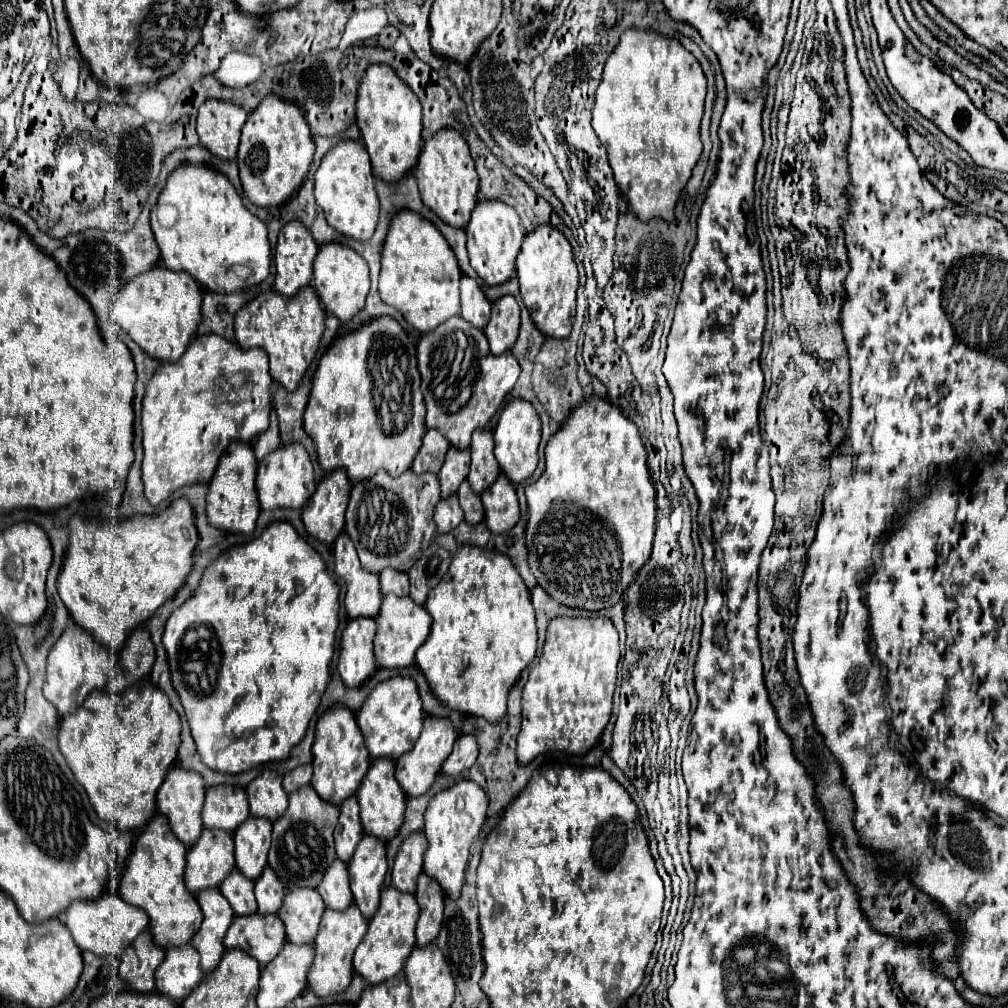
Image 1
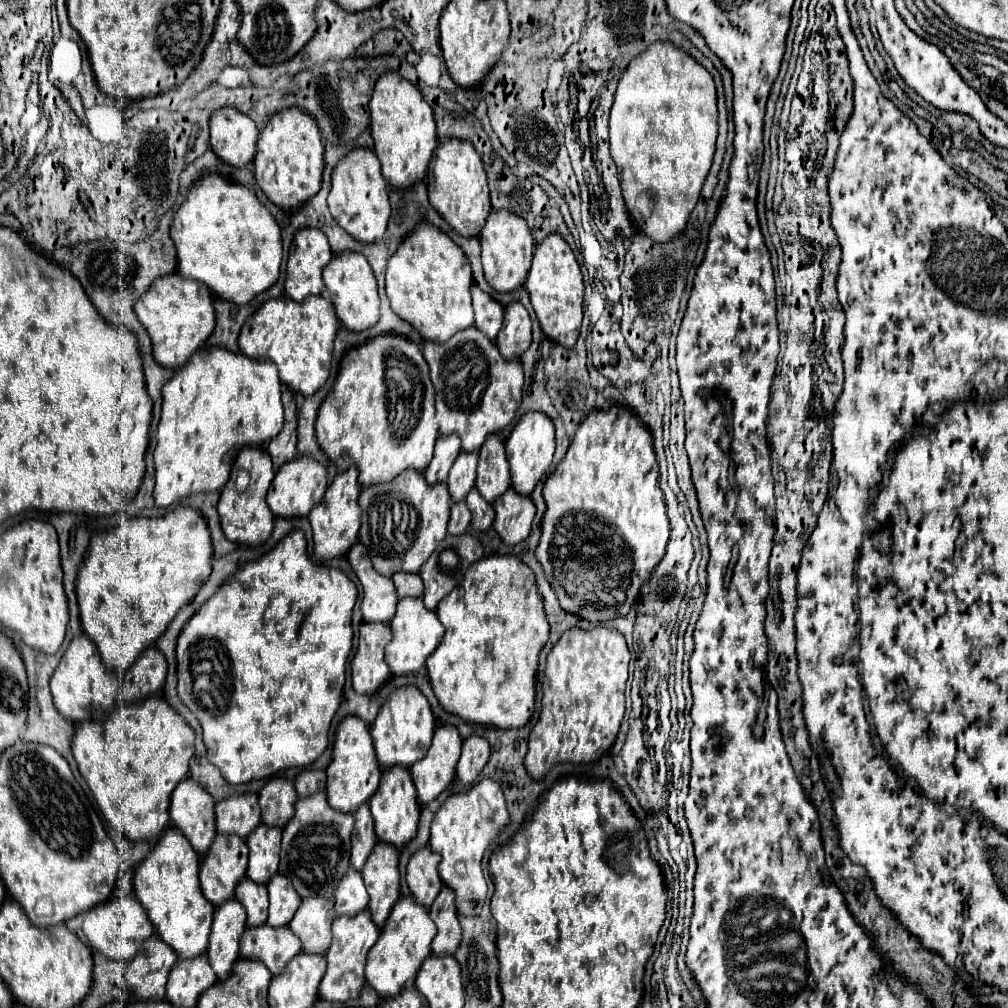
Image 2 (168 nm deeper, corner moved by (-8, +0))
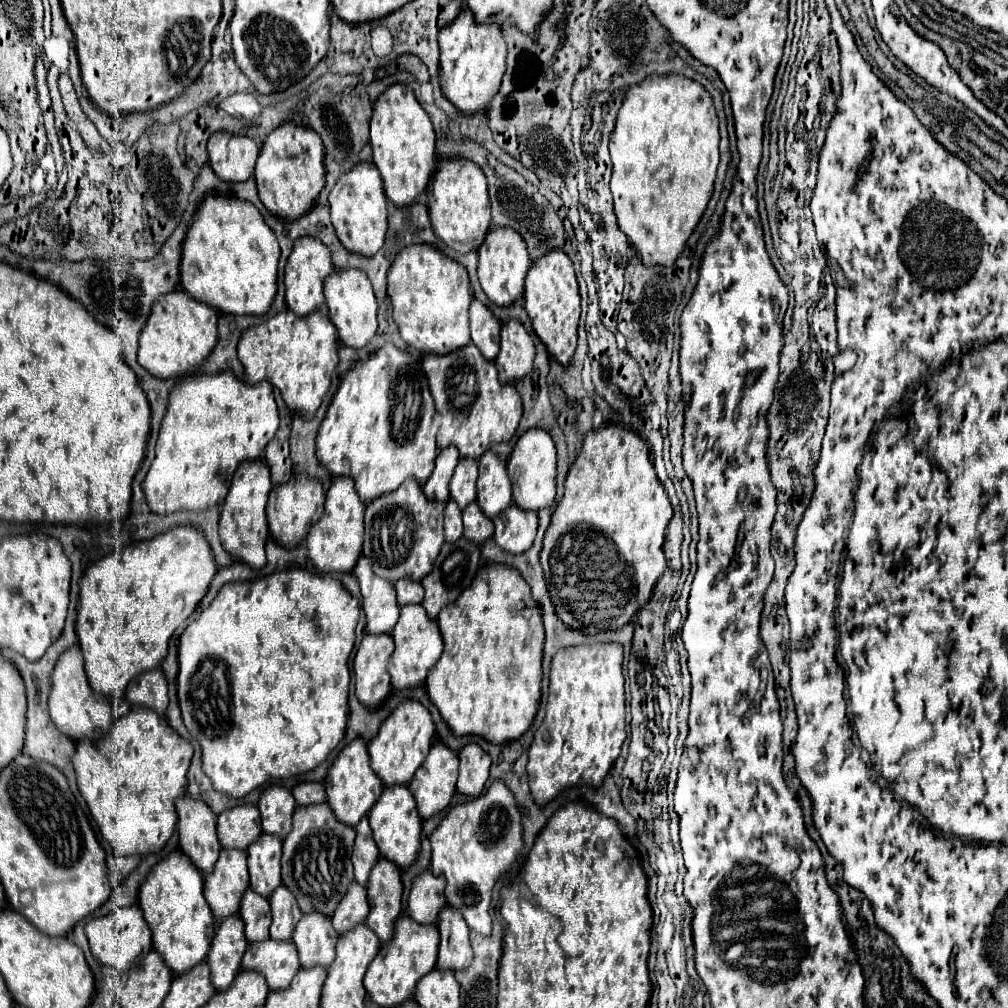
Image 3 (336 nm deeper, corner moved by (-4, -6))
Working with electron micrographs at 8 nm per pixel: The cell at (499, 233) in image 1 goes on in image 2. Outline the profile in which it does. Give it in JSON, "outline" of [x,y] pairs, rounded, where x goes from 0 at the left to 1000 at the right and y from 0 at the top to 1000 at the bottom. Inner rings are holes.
{"outline":[[[487,208],[475,232],[475,240],[477,240],[477,258],[479,258],[481,278],[485,280],[485,284],[495,290],[507,290],[519,284],[523,276],[523,268],[527,264],[527,254],[531,244],[529,234],[525,232],[523,220],[505,208]]]}

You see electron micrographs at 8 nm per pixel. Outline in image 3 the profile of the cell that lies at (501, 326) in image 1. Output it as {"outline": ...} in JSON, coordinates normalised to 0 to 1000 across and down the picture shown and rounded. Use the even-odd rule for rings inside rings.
{"outline":[[[507,317],[497,325],[497,349],[491,355],[495,377],[511,381],[529,367],[531,341],[515,317]]]}

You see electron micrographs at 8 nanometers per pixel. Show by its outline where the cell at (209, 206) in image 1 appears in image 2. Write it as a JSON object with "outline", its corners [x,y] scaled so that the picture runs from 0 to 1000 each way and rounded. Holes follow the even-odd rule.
{"outline":[[[201,173],[186,188],[184,200],[178,204],[170,220],[170,238],[176,248],[176,270],[184,276],[205,282],[215,294],[225,296],[225,300],[245,302],[251,294],[269,286],[277,276],[281,242],[273,216],[255,198],[249,187],[223,179],[217,173]]]}

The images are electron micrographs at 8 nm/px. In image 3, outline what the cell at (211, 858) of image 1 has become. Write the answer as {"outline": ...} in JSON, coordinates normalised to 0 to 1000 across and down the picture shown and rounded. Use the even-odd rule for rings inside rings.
{"outline":[[[219,843],[215,861],[203,869],[203,893],[207,893],[209,905],[215,915],[233,909],[239,899],[239,891],[247,881],[245,845],[243,843]]]}

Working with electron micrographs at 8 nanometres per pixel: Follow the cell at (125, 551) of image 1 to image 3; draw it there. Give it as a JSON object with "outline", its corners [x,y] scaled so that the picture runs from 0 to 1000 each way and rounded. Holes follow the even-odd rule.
{"outline":[[[174,522],[154,534],[124,542],[122,546],[106,550],[88,560],[80,573],[74,627],[84,651],[84,667],[92,687],[111,696],[119,696],[124,692],[126,679],[132,671],[160,661],[172,627],[193,607],[205,589],[213,567],[215,562],[209,544],[201,528],[191,522]]]}

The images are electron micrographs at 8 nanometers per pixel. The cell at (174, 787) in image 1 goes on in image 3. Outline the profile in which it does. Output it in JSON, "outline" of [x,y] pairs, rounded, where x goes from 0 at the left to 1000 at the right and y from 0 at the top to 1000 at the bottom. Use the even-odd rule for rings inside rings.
{"outline":[[[186,788],[180,790],[174,800],[178,808],[176,823],[180,843],[201,867],[209,867],[219,845],[219,837],[215,833],[215,810],[205,798],[188,794]]]}

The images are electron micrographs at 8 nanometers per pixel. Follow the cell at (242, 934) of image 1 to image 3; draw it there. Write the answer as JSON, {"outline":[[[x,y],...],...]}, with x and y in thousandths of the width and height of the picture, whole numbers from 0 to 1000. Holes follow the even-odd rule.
{"outline":[[[261,933],[251,935],[243,942],[239,962],[257,964],[263,968],[267,982],[285,980],[297,964],[297,948],[291,935]]]}

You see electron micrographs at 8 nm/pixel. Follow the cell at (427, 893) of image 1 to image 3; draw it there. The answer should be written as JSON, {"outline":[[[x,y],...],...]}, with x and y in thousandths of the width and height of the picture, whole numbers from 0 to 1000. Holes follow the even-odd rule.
{"outline":[[[441,901],[438,905],[438,917],[434,917],[438,925],[438,940],[434,950],[436,962],[459,962],[469,954],[469,940],[465,933],[465,919],[459,909],[449,901]]]}

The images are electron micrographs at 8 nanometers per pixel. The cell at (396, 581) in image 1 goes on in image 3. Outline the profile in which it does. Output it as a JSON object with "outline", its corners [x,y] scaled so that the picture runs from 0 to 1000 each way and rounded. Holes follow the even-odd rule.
{"outline":[[[394,575],[394,577],[392,577],[392,585],[394,585],[394,597],[396,597],[396,601],[418,599],[418,595],[420,595],[418,577],[410,577],[410,575]]]}

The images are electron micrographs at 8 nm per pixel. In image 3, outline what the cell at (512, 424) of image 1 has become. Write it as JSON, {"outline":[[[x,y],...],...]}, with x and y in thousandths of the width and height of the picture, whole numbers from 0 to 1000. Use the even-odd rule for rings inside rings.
{"outline":[[[527,425],[523,427],[511,440],[507,454],[503,458],[503,468],[509,480],[509,498],[511,502],[519,504],[519,506],[537,506],[537,504],[545,504],[547,498],[551,496],[551,472],[553,472],[553,448],[551,448],[551,440],[545,429],[537,427],[537,425]]]}

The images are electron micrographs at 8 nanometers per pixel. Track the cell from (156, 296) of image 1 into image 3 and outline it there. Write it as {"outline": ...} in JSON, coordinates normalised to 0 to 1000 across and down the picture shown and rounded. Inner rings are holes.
{"outline":[[[182,288],[160,294],[160,298],[152,302],[152,310],[138,333],[138,361],[160,377],[193,369],[215,341],[215,315],[211,306],[191,298]]]}

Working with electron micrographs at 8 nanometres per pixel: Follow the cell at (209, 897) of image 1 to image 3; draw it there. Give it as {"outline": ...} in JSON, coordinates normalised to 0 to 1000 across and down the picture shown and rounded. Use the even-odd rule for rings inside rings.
{"outline":[[[227,909],[223,917],[217,917],[211,940],[207,942],[205,956],[209,960],[209,976],[219,984],[227,980],[239,962],[239,948],[245,940],[243,917],[237,909]]]}

